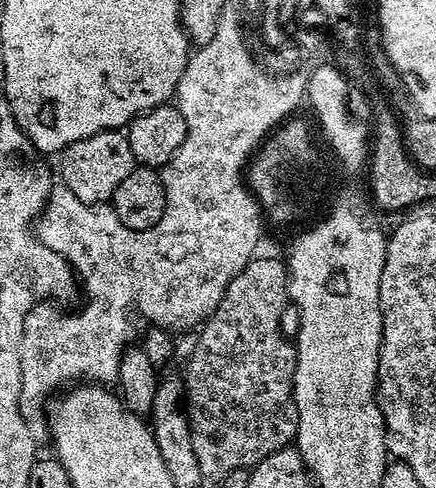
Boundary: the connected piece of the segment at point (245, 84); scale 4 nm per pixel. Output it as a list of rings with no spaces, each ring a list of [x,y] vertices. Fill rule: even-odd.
[[[223,17],[222,25],[217,25],[217,31],[213,31],[213,39],[209,39],[209,43],[198,46],[188,56],[185,71],[175,88],[173,104],[178,109],[181,119],[185,119],[187,134],[179,150],[169,159],[169,163],[162,166],[161,176],[165,187],[165,211],[161,215],[161,219],[157,219],[157,223],[153,227],[148,229],[125,227],[121,223],[121,219],[117,219],[117,215],[112,211],[110,204],[86,205],[81,203],[81,199],[77,199],[77,195],[73,195],[73,191],[69,191],[61,183],[52,188],[51,194],[47,197],[47,203],[43,207],[43,212],[37,218],[37,236],[40,243],[47,249],[61,253],[66,261],[71,262],[74,272],[81,282],[81,293],[83,289],[84,295],[87,296],[87,302],[84,303],[83,310],[80,313],[39,313],[40,311],[32,311],[25,315],[25,327],[21,335],[21,351],[19,352],[19,358],[21,359],[21,395],[19,398],[21,399],[21,419],[25,421],[25,427],[29,429],[29,435],[37,443],[48,440],[45,406],[60,390],[72,383],[98,383],[107,387],[117,382],[117,371],[124,351],[134,342],[131,340],[135,336],[135,340],[140,336],[141,330],[146,325],[168,331],[191,328],[194,330],[196,327],[202,326],[223,297],[223,291],[227,284],[251,262],[252,257],[256,256],[258,249],[255,248],[259,245],[259,236],[262,235],[263,229],[265,230],[265,221],[261,216],[260,205],[247,187],[245,180],[247,163],[254,157],[255,150],[263,144],[267,134],[291,117],[298,110],[295,108],[299,104],[301,106],[304,104],[305,94],[299,90],[299,87],[295,89],[293,83],[299,83],[299,81],[295,81],[295,77],[287,77],[287,81],[271,81],[271,77],[257,77],[257,69],[249,61],[247,61],[247,65],[243,65],[243,63],[239,63],[243,59],[223,59],[223,55],[227,55],[227,57],[235,55],[231,51],[229,53],[223,51],[225,37],[233,37],[233,41],[235,41],[235,17]],[[289,79],[291,79],[291,87],[279,89],[283,83],[289,83]]]

